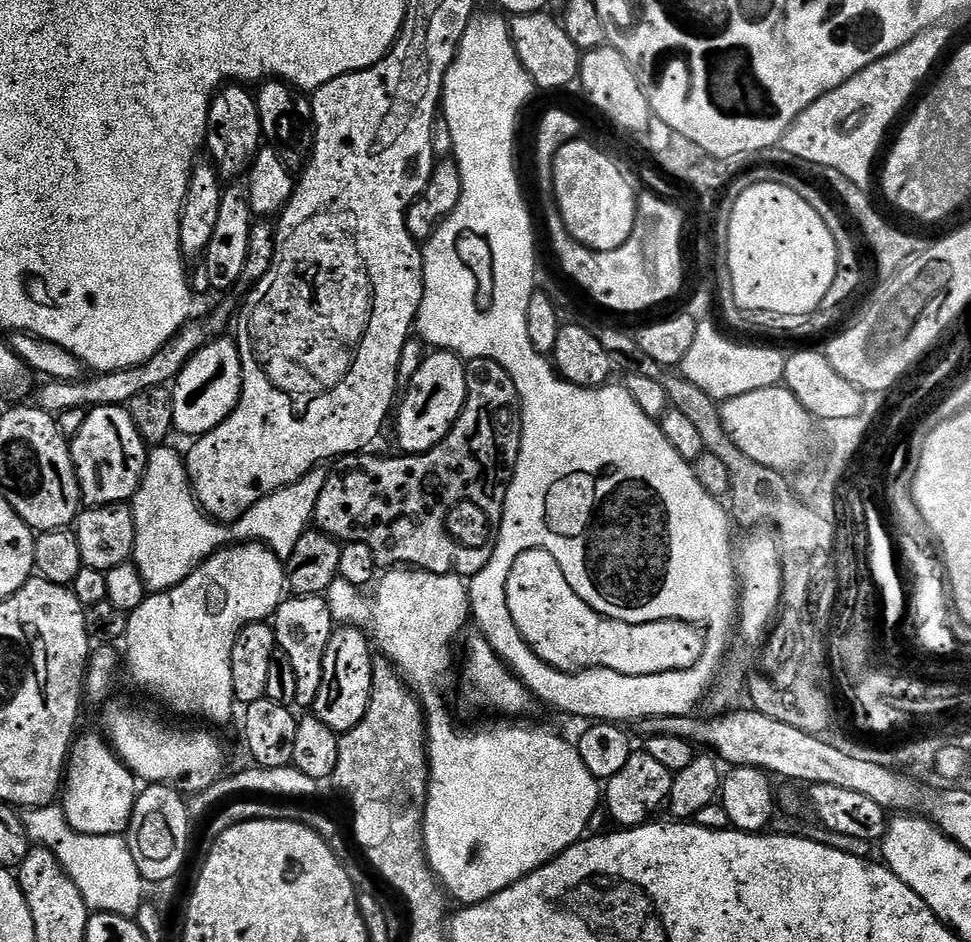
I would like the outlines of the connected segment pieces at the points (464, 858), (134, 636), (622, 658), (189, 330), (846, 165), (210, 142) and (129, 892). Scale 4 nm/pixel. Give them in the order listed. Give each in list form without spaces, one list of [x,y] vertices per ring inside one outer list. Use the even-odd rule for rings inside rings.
[[[400,566],[395,570],[385,572],[388,573],[385,576],[383,573],[375,585],[377,588],[372,600],[367,600],[361,589],[355,588],[350,582],[339,578],[328,587],[326,599],[332,611],[333,621],[344,626],[355,626],[366,630],[367,635],[374,641],[375,647],[379,651],[380,648],[384,651],[381,653],[396,665],[400,675],[408,683],[408,687],[416,693],[424,709],[428,729],[428,800],[424,804],[424,852],[428,856],[428,865],[431,866],[432,873],[453,901],[464,900],[460,902],[465,905],[479,904],[480,901],[488,900],[494,894],[506,890],[510,885],[517,884],[523,876],[528,876],[542,865],[548,864],[558,854],[565,852],[571,844],[577,844],[578,841],[585,839],[586,833],[589,831],[590,818],[602,804],[602,784],[601,781],[594,778],[594,774],[590,774],[590,770],[586,770],[586,762],[582,762],[579,747],[573,741],[571,744],[570,741],[555,736],[548,728],[527,728],[524,722],[500,722],[504,724],[488,724],[485,728],[478,729],[477,732],[456,732],[456,720],[452,717],[447,702],[444,701],[444,692],[440,689],[440,683],[447,678],[448,671],[452,668],[451,644],[459,638],[460,631],[470,624],[470,601],[465,581],[458,576],[439,576],[433,572],[413,570],[408,566]]]
[[[236,542],[217,550],[209,560],[204,560],[178,586],[166,592],[152,592],[138,606],[138,610],[130,613],[128,618],[128,634],[124,648],[124,664],[128,667],[128,676],[144,692],[157,696],[168,708],[173,708],[180,716],[201,716],[212,724],[228,724],[232,720],[232,708],[237,707],[234,694],[234,673],[230,671],[230,654],[234,650],[234,642],[238,642],[238,634],[248,624],[259,624],[275,616],[278,606],[286,598],[286,564],[270,548],[259,542]]]
[[[532,548],[514,560],[507,579],[507,608],[523,640],[538,654],[540,660],[560,672],[581,672],[582,669],[604,668],[630,677],[670,673],[693,668],[701,660],[704,650],[703,633],[682,620],[659,620],[656,623],[630,624],[602,616],[571,589],[561,564],[549,551]]]
[[[224,308],[210,313],[205,320],[193,319],[185,324],[180,333],[170,342],[166,342],[166,346],[162,346],[162,350],[158,350],[158,354],[154,354],[154,358],[142,361],[138,367],[123,368],[117,372],[92,374],[83,380],[75,380],[74,382],[48,380],[39,385],[38,391],[35,393],[35,396],[37,395],[35,403],[45,412],[53,414],[59,414],[66,410],[78,410],[79,408],[85,410],[105,408],[111,404],[126,406],[132,401],[134,394],[142,394],[142,390],[171,385],[178,378],[181,370],[186,367],[188,360],[194,358],[194,354],[198,354],[198,350],[202,350],[208,345],[210,340],[217,339],[223,333],[220,331],[227,324],[229,327],[230,316],[228,320],[228,312]]]
[[[948,26],[927,28],[897,52],[866,66],[866,70],[842,82],[842,86],[818,98],[818,102],[802,110],[799,118],[788,127],[782,148],[804,164],[817,164],[820,170],[838,170],[838,174],[842,174],[842,178],[850,178],[854,186],[871,189],[872,167],[876,164],[876,155],[888,127],[907,106],[916,87],[931,74],[940,51],[952,36],[951,30],[944,27]]]
[[[229,82],[217,92],[208,111],[208,135],[206,152],[209,152],[211,163],[220,173],[221,181],[236,182],[247,173],[259,154],[262,141],[265,139],[264,127],[258,114],[255,95],[247,87]]]
[[[60,806],[30,808],[23,813],[23,817],[29,840],[33,845],[50,850],[54,858],[58,858],[92,912],[109,912],[129,918],[138,914],[140,904],[146,900],[146,883],[123,835],[87,836],[76,832],[69,826]]]

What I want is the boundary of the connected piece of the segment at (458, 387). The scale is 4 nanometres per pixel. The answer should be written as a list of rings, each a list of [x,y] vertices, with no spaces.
[[[432,350],[425,355],[408,388],[403,389],[394,412],[396,440],[400,443],[401,453],[428,452],[438,446],[438,442],[442,442],[442,438],[446,438],[448,431],[456,425],[456,419],[468,400],[464,365],[465,361],[454,352]]]

